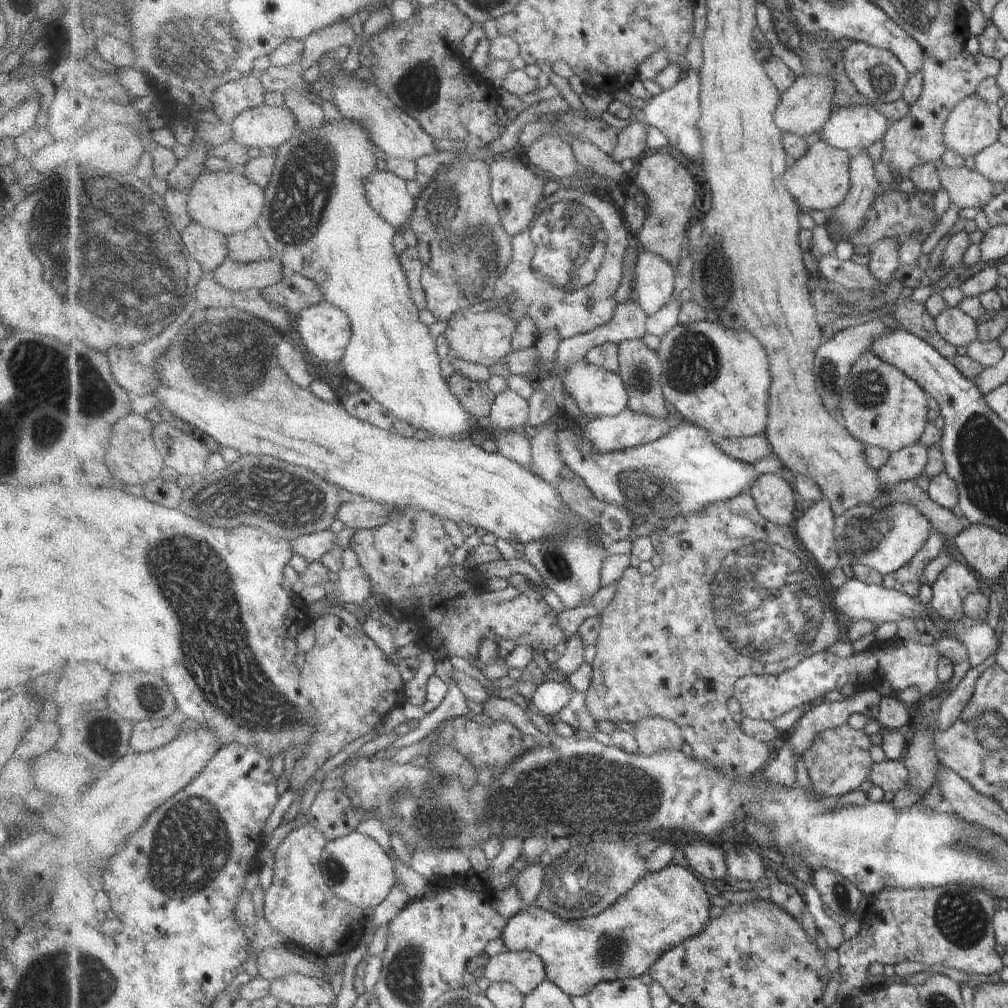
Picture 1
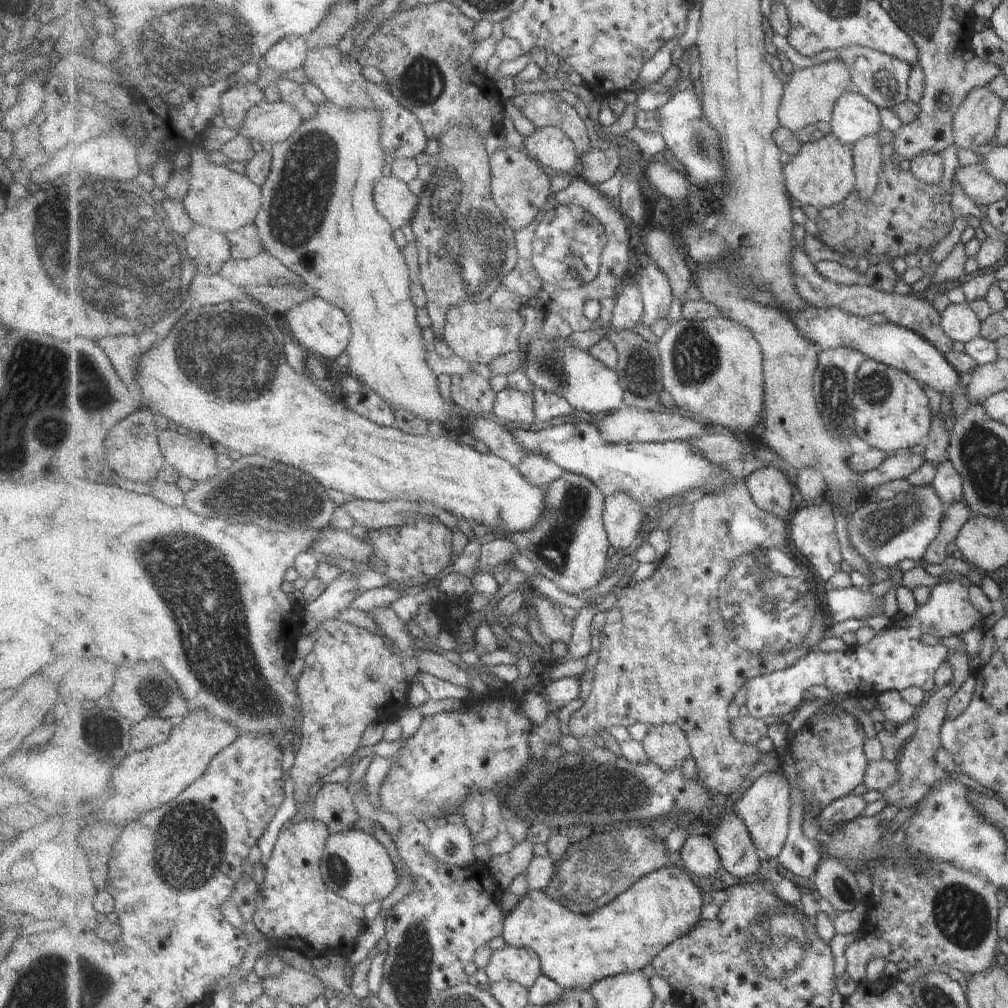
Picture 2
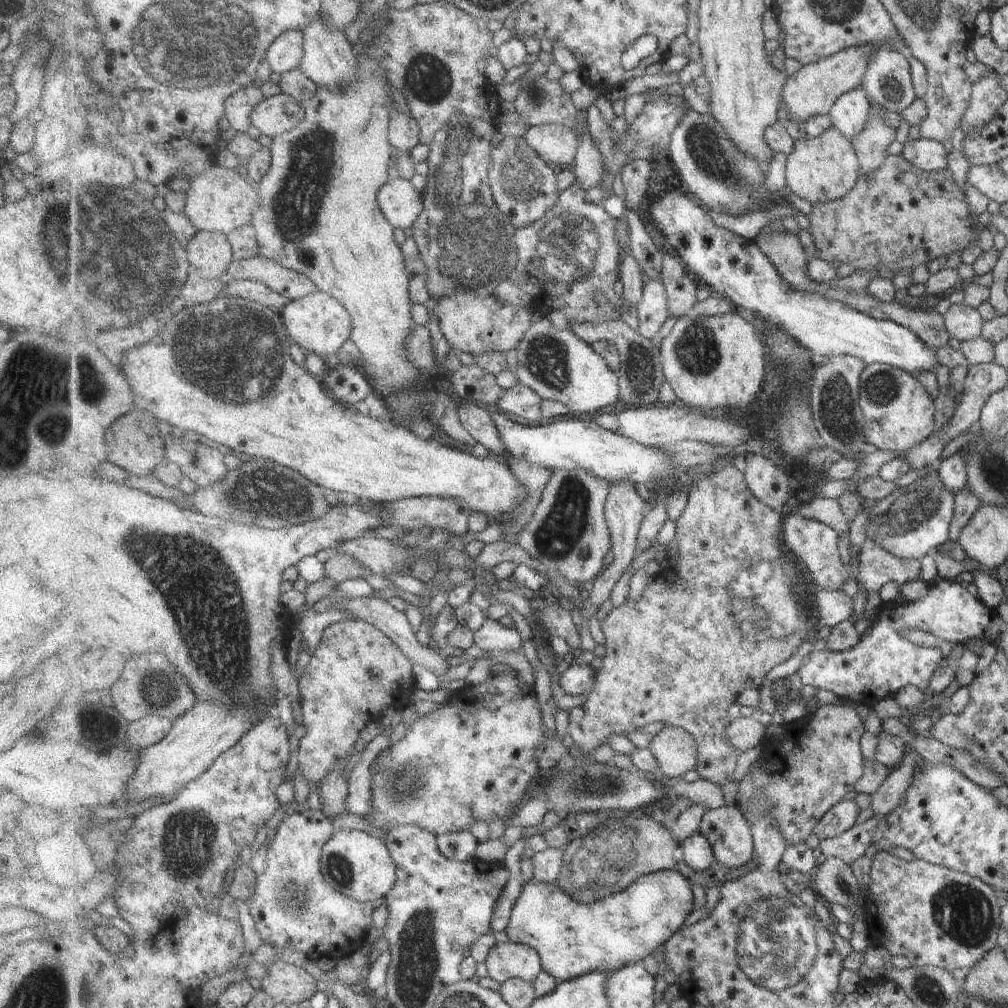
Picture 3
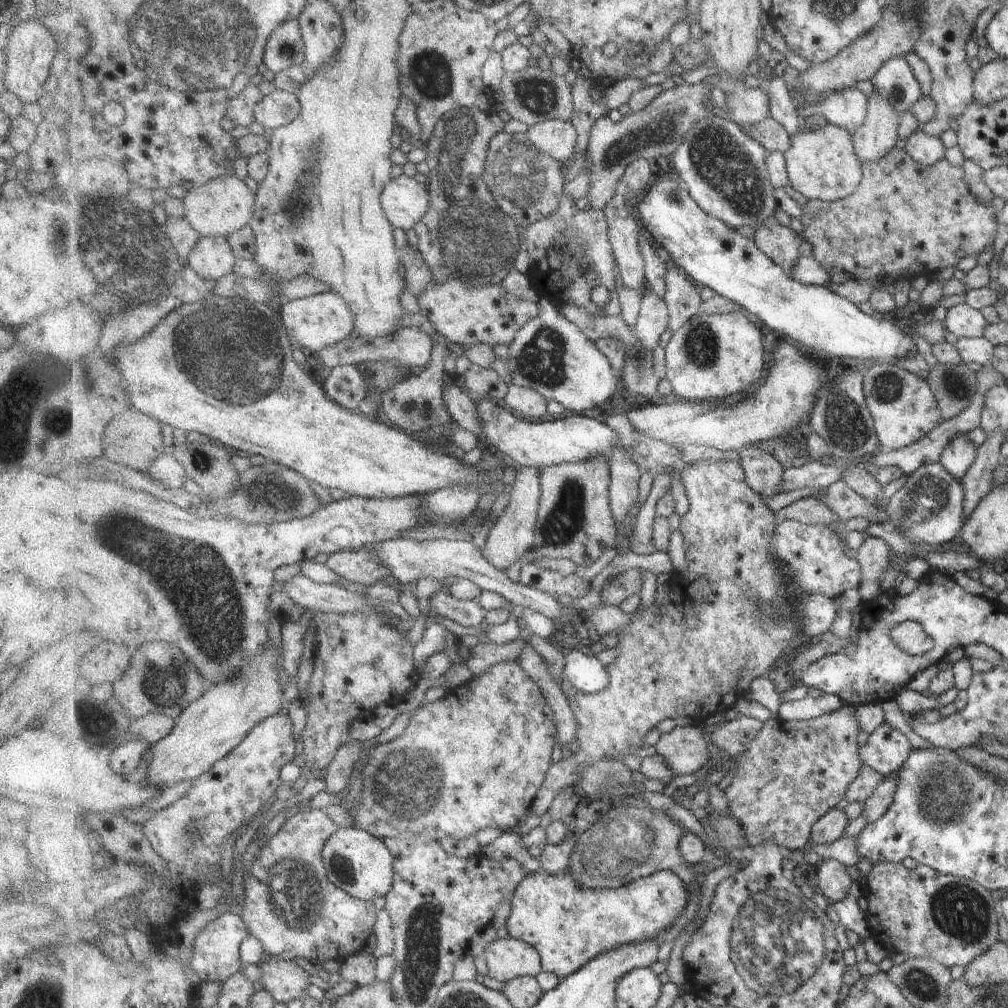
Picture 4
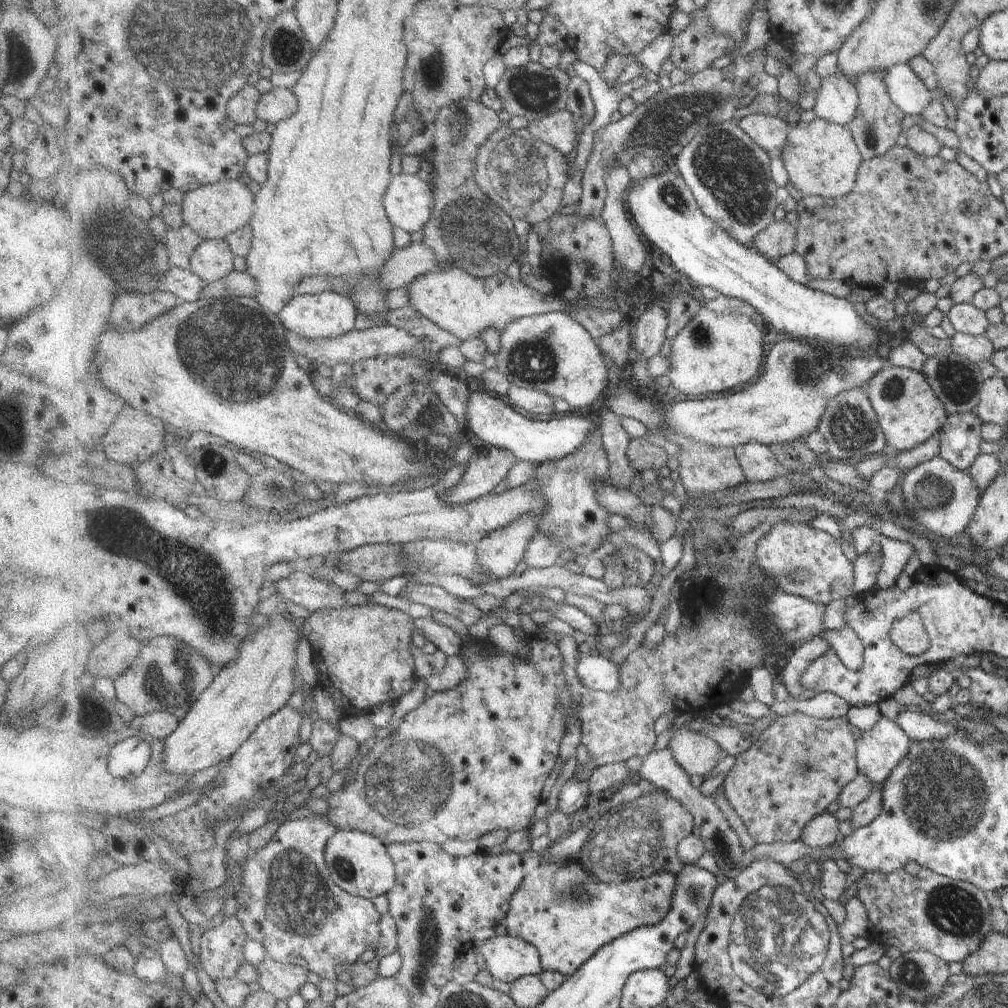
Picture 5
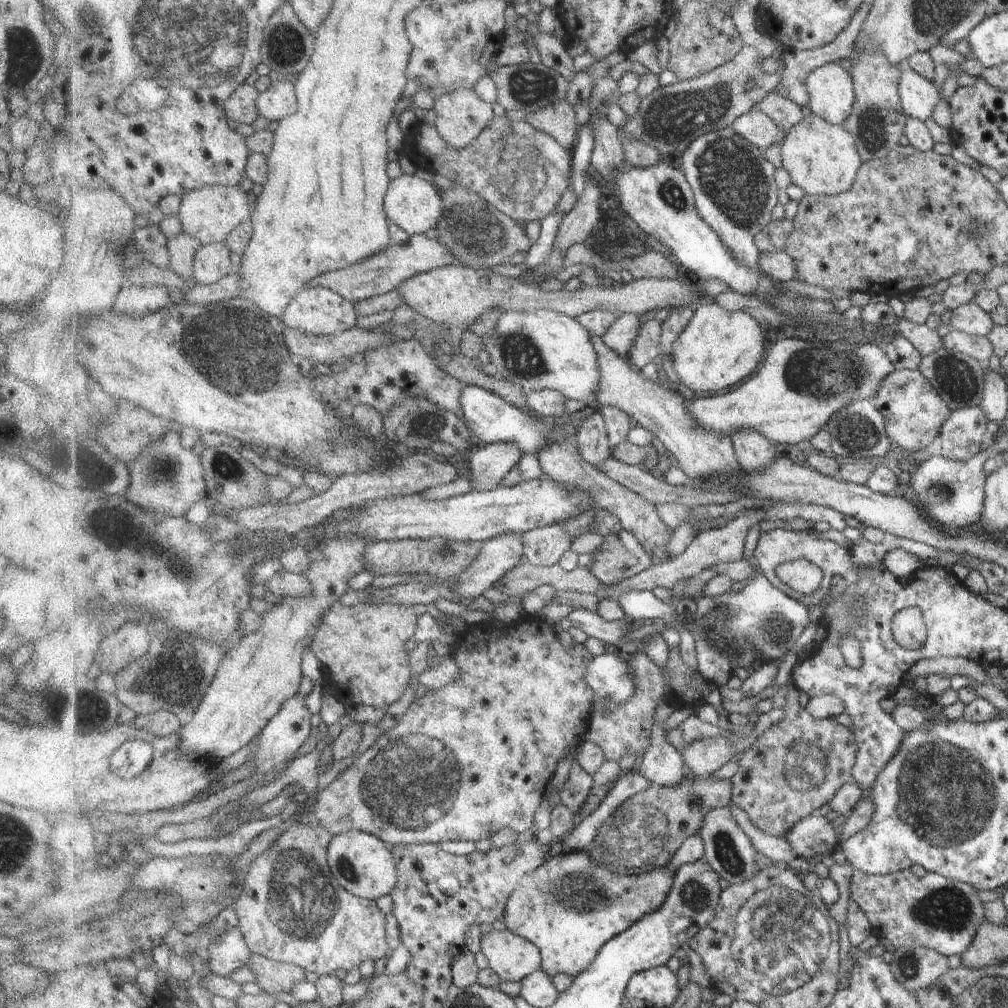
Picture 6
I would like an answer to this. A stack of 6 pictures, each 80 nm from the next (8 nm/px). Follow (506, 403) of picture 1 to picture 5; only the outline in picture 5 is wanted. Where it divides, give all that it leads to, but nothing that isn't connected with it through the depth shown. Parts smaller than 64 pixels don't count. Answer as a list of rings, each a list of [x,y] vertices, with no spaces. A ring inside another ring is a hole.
[[[513,385],[510,389],[508,400],[512,405],[524,408],[532,414],[548,414],[552,416],[556,410],[558,399],[551,394],[536,390],[535,388],[525,389]]]

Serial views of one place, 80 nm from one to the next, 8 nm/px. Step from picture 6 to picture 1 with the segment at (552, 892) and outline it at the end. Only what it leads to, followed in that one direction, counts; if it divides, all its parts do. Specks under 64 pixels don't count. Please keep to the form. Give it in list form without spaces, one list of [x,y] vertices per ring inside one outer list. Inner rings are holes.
[[[673,863],[671,866],[660,870],[660,872],[649,874],[649,876],[640,880],[640,883],[636,884],[636,887],[632,888],[632,891],[628,892],[627,896],[618,900],[610,910],[600,914],[600,916],[584,918],[581,920],[566,920],[566,918],[562,918],[562,916],[558,916],[558,914],[554,914],[554,912],[550,912],[550,910],[546,910],[546,908],[542,908],[542,906],[534,905],[530,906],[530,908],[526,908],[526,910],[522,909],[517,915],[509,920],[503,935],[503,941],[509,951],[522,952],[528,950],[537,953],[542,957],[544,963],[547,965],[550,981],[554,982],[557,986],[560,986],[560,988],[569,996],[587,996],[592,989],[598,986],[598,984],[604,982],[616,982],[618,980],[628,980],[628,978],[642,978],[641,976],[644,976],[646,972],[651,972],[652,966],[658,963],[666,952],[670,952],[672,948],[676,948],[676,946],[686,943],[689,939],[700,936],[700,934],[708,928],[708,924],[712,924],[712,920],[714,920],[714,918],[711,917],[714,904],[712,900],[710,900],[710,895],[712,896],[712,894],[706,892],[706,886],[700,882],[700,878],[698,878],[692,870],[687,870],[686,868],[682,868],[682,866]]]

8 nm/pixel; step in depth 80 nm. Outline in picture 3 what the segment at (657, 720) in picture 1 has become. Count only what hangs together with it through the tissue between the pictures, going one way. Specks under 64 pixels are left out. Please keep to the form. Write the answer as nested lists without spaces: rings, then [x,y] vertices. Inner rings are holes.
[[[666,725],[652,739],[649,747],[668,778],[676,778],[696,770],[699,763],[697,738],[684,727]]]

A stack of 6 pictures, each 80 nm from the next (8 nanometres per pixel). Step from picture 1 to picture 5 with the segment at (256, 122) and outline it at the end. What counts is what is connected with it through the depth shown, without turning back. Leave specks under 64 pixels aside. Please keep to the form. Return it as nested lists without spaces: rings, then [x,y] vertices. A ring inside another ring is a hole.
[[[276,87],[264,93],[259,107],[258,116],[268,124],[278,124],[292,118],[300,108],[298,95],[292,88]]]

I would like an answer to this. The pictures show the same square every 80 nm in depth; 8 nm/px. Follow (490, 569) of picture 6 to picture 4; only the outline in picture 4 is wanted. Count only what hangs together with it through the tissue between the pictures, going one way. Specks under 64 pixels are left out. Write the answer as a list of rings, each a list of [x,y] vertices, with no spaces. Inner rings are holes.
[[[517,466],[516,482],[514,483],[511,499],[504,514],[499,518],[481,551],[496,568],[508,572],[516,562],[535,546],[536,531],[539,521],[539,510],[543,497],[541,470],[534,467]]]

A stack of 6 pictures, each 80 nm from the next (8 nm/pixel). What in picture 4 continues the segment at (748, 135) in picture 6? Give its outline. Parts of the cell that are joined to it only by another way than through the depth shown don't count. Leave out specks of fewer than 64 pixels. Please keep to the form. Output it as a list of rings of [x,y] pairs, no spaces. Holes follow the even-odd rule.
[[[768,117],[762,123],[752,127],[749,133],[770,153],[788,152],[793,145],[793,136],[786,130],[786,126],[773,117]]]

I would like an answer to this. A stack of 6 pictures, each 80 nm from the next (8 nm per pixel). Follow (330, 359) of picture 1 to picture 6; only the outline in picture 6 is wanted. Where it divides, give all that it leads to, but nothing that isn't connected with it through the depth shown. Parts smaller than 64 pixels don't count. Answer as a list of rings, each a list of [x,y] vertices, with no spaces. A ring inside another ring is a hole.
[[[307,287],[291,302],[283,316],[286,325],[312,333],[316,336],[335,335],[346,332],[358,324],[359,310],[355,302],[338,291],[326,287]]]

